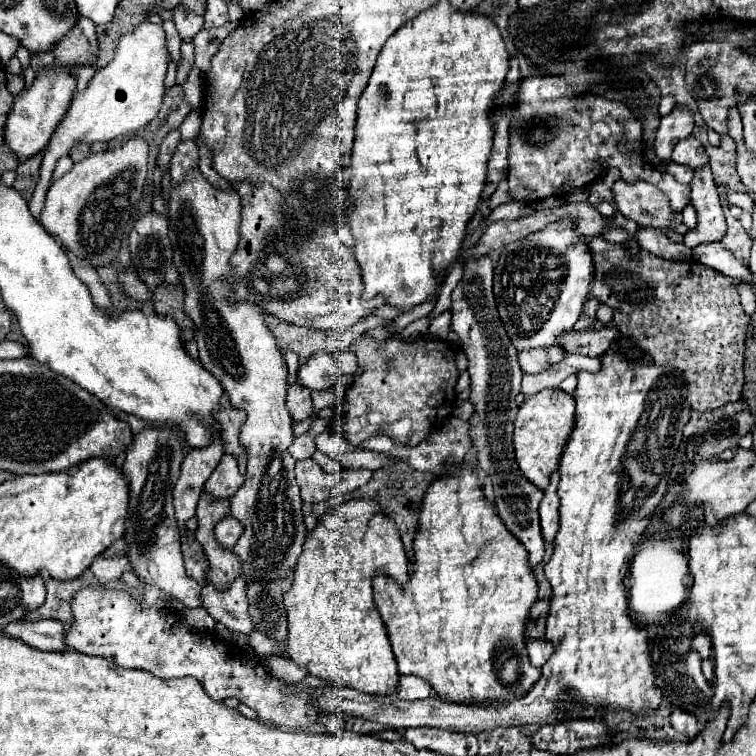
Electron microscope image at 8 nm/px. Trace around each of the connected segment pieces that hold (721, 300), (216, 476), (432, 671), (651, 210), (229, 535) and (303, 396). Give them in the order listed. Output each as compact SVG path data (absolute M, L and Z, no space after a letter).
M598 235L586 237L584 241L594 261L590 295L614 309L612 323L624 337L632 339L642 351L646 351L656 365L670 365L682 371L690 407L696 411L706 411L728 401L738 401L744 387L744 341L750 317L744 313L734 285L718 271L696 261L668 261L648 251L642 251L640 261L634 261L628 245L608 243Z
M224 455L218 467L212 471L204 485L204 493L212 499L228 499L242 485L242 475L238 471L238 463L232 455Z
M466 469L458 473L448 473L442 479L438 479L438 483L430 487L430 491L426 491L426 507L422 507L422 531L418 531L418 539L414 541L416 541L414 543L416 561L412 565L414 573L406 589L398 589L396 583L390 581L390 577L386 575L374 577L374 603L386 625L388 639L390 643L394 643L394 657L398 661L398 673L416 675L424 679L442 701L450 701L450 703L474 703L474 701L476 703L506 703L506 701L514 701L520 695L526 695L526 691L530 691L530 687L534 685L534 679L538 679L540 675L540 669L532 667L528 661L526 639L524 639L524 623L530 615L530 607L538 601L538 583L528 565L528 551L518 539L514 539L514 535L510 535L506 525L500 521L496 509L486 501L474 471Z
M622 179L614 181L612 185L612 199L614 207L626 217L636 221L640 227L654 227L662 229L674 217L668 199L662 191L646 181L626 183Z
M226 515L224 519L220 519L216 523L216 527L214 527L214 537L216 537L216 541L224 549L232 549L240 535L242 535L242 525L234 517L230 517L230 515Z
M294 383L288 387L286 395L286 409L292 417L294 423L304 421L312 413L312 399L310 399L310 389L302 387L300 383Z

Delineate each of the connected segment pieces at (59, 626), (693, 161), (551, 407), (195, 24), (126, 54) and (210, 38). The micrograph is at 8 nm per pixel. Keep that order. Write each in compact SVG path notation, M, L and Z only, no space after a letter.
M24 621L24 623L14 623L10 627L4 627L6 635L10 637L20 637L24 643L30 647L42 649L42 651L66 651L66 625L60 621Z
M686 137L686 139L676 143L676 147L672 151L672 161L696 169L696 167L700 167L700 165L704 165L708 161L708 155L706 155L704 145L698 139Z
M544 389L534 397L528 397L520 409L518 417L514 421L514 451L516 461L536 487L546 489L548 487L548 475L558 469L562 451L572 435L576 423L576 401L572 395L564 393L562 389Z
M176 7L174 9L174 23L176 23L176 31L182 37L182 41L190 41L202 29L204 19L198 15L186 15L182 11L182 7Z
M142 23L132 33L126 33L116 49L114 59L96 71L90 85L84 91L76 91L64 119L54 129L48 147L44 149L40 165L40 181L28 202L32 215L38 219L44 207L46 191L52 183L52 171L60 157L70 155L70 149L78 143L112 141L122 135L132 135L148 125L160 111L164 95L164 77L168 67L166 35L160 25Z
M226 23L218 29L208 29L208 31L200 31L192 43L194 43L194 65L198 65L202 71L208 71L210 67L210 57L214 55L214 51L218 49L218 43L230 33L234 31L238 23Z

